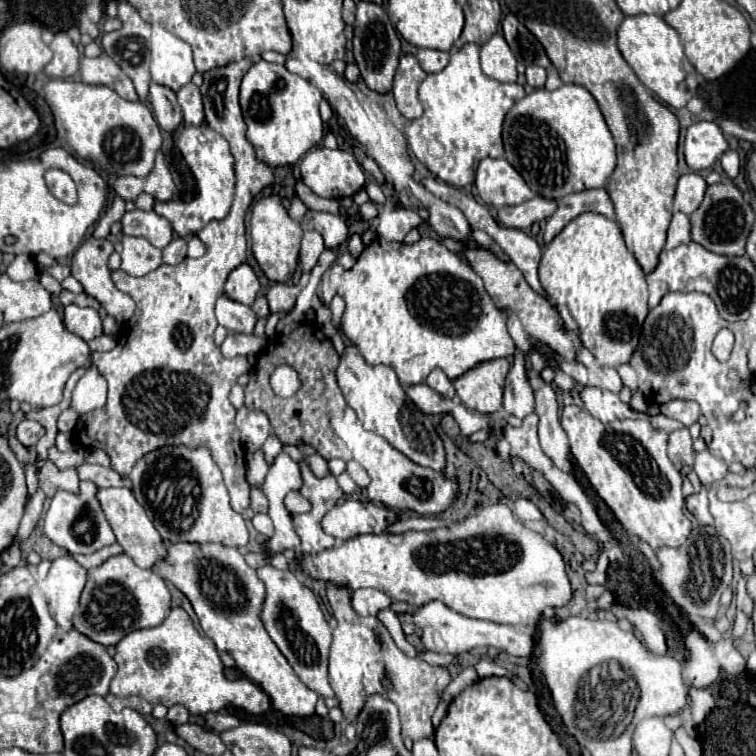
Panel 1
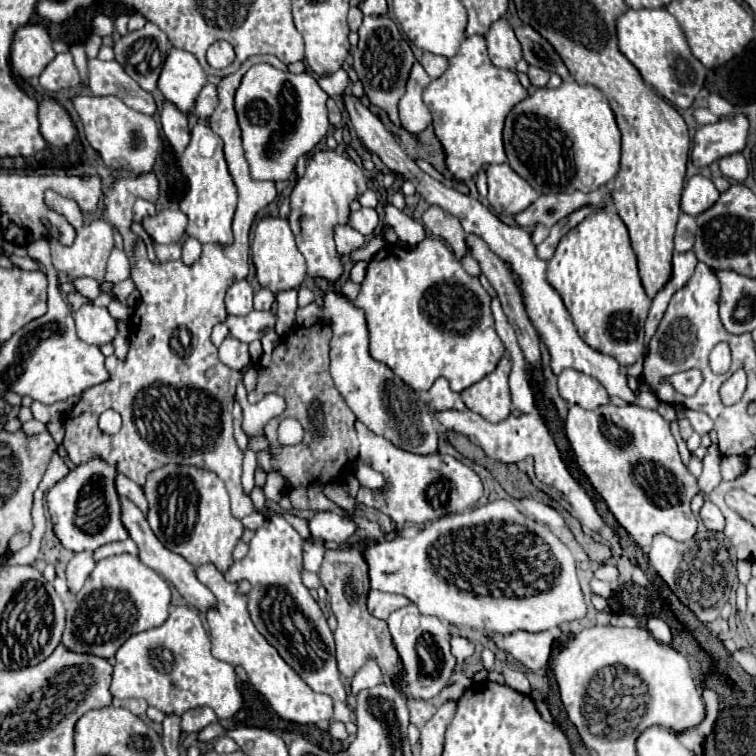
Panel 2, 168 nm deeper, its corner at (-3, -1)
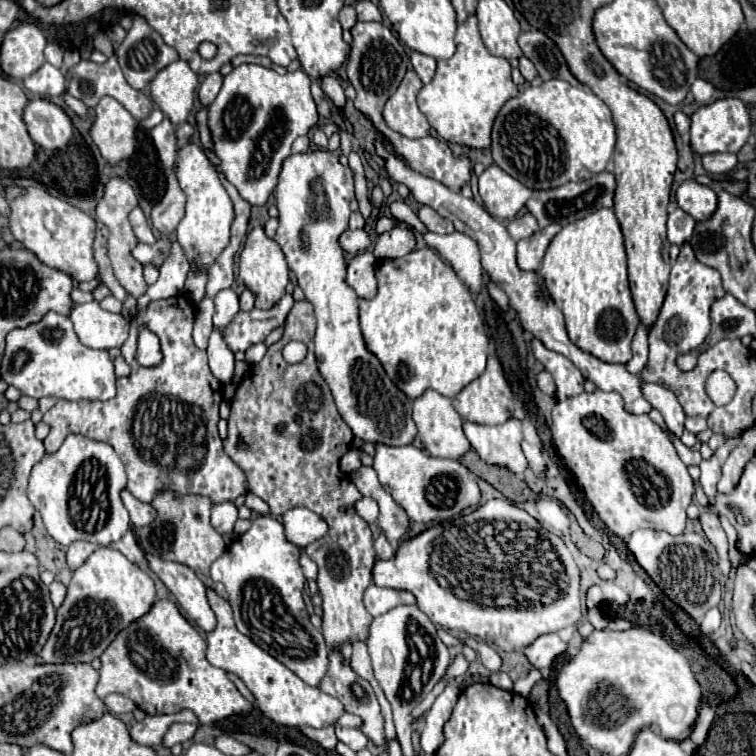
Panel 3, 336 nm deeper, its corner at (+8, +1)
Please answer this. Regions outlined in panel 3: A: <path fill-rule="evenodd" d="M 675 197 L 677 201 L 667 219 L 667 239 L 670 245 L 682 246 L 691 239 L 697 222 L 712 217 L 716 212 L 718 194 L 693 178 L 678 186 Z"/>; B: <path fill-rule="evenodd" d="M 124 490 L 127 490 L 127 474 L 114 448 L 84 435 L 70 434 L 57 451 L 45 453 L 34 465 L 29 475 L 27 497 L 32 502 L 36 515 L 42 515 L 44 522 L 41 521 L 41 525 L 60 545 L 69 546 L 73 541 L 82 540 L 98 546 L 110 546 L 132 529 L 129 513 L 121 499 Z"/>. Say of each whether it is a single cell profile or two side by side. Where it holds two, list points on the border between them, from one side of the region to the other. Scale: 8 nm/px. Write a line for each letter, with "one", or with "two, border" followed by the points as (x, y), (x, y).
A: two, border (674, 206), (682, 208), (696, 222)
B: one

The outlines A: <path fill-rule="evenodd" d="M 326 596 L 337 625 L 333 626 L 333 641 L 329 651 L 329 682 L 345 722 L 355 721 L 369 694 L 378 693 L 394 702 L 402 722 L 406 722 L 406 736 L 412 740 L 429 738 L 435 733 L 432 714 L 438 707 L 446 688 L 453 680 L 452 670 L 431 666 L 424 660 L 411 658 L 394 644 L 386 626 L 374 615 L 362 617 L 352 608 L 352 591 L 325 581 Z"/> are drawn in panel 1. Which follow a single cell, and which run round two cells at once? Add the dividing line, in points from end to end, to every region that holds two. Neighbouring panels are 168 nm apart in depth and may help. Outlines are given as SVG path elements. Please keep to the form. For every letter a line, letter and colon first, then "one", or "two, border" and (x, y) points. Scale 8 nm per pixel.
A: one

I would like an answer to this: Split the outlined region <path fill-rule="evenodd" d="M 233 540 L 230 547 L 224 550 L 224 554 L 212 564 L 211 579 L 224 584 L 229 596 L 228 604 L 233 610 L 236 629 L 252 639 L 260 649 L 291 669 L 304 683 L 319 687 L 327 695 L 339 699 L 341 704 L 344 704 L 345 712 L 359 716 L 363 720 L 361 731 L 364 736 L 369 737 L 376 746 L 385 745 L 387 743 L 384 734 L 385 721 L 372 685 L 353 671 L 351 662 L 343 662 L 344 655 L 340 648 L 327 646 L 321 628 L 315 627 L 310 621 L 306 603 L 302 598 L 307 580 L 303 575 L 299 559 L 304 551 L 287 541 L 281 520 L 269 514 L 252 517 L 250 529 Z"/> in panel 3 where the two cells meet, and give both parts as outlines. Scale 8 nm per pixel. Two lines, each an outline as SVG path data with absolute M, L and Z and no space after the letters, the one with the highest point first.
M269 514L252 517L250 529L233 540L230 547L224 550L224 554L212 564L211 579L224 584L229 596L228 604L233 610L236 629L252 639L260 649L291 669L304 683L319 687L320 680L328 671L329 646L325 643L321 628L311 623L306 603L302 598L307 580L299 559L304 551L287 541L281 520Z
M329 648L328 671L320 680L319 688L327 695L332 695L332 697L339 699L341 704L344 704L345 712L359 716L363 720L361 731L364 733L364 736L369 737L376 746L385 745L387 743L384 734L385 721L373 687L366 679L353 671L351 662L344 663L343 661L344 655L342 655L340 648Z

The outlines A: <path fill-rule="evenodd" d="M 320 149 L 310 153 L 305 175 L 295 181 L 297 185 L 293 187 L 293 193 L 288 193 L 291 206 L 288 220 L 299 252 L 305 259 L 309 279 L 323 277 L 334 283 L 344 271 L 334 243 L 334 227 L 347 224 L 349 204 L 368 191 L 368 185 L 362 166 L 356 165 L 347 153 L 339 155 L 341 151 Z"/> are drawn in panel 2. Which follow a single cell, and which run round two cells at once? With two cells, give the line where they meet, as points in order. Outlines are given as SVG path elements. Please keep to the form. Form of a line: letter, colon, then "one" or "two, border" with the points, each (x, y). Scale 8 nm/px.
A: one

